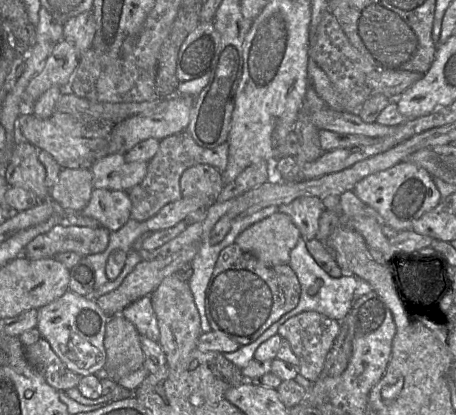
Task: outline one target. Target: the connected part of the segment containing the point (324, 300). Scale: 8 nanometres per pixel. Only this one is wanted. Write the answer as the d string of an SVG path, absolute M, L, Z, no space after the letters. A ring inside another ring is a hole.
M301 237L298 240L297 245L290 252L290 260L288 265L296 273L301 286L301 293L298 305L285 315L283 315L278 321L272 324L256 341L251 344L241 346L237 351L222 353L226 359L231 361L241 370L247 366L247 364L254 359L254 354L257 348L269 338L278 334L279 327L285 323L291 317L305 312L316 311L333 320L342 321L349 313L352 303L361 291L361 283L358 278L351 274L344 274L339 278L331 277L326 271L324 271L314 260L306 247L306 240Z

